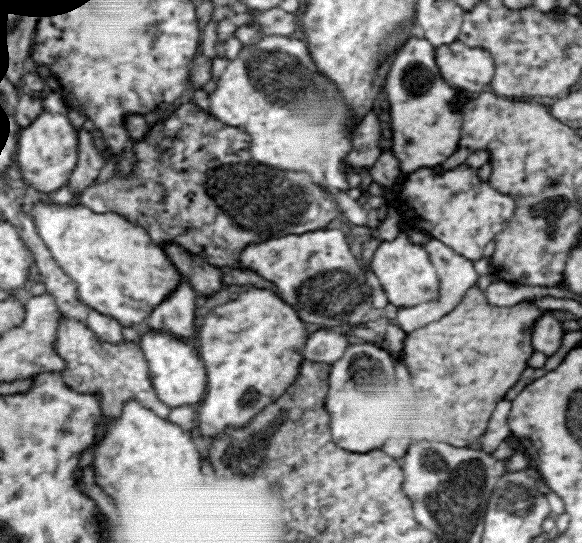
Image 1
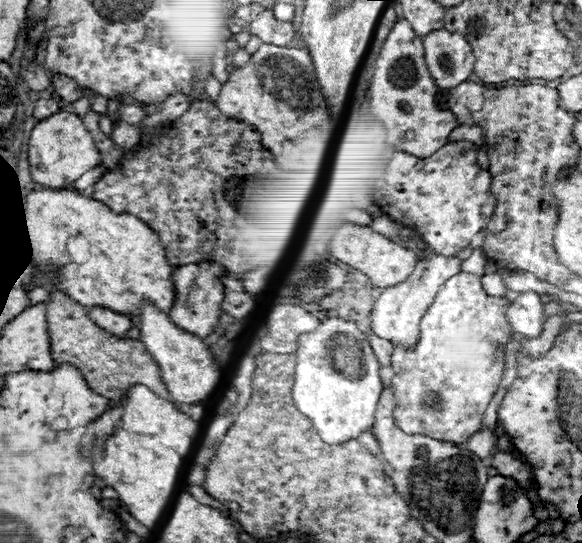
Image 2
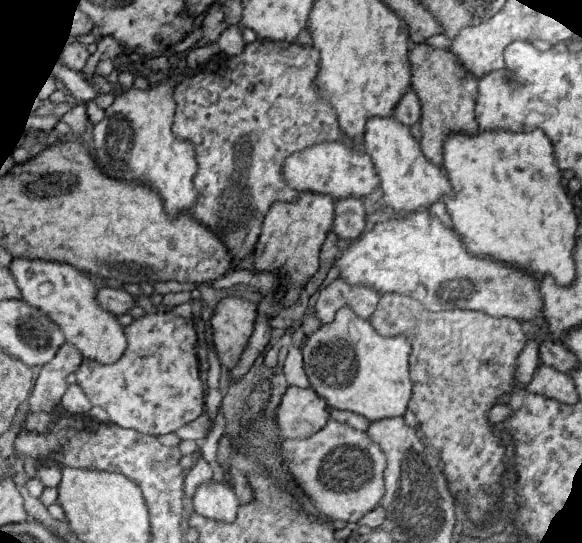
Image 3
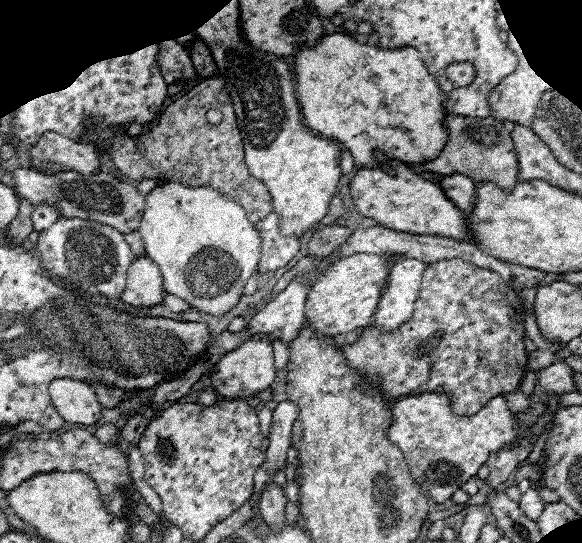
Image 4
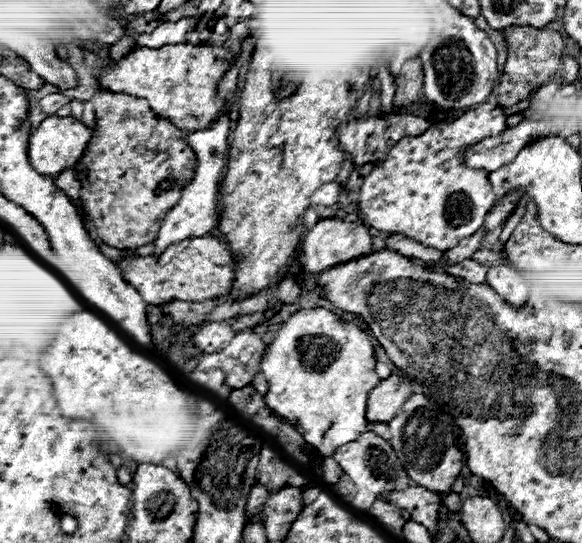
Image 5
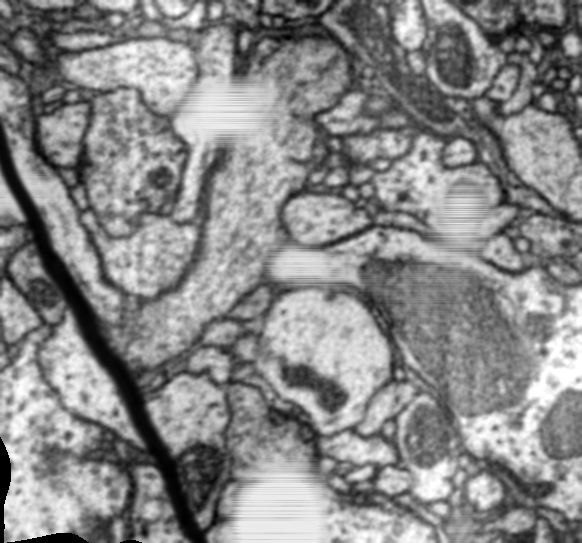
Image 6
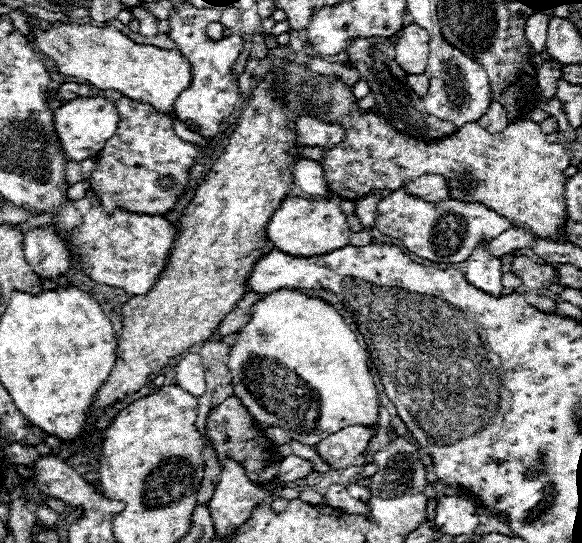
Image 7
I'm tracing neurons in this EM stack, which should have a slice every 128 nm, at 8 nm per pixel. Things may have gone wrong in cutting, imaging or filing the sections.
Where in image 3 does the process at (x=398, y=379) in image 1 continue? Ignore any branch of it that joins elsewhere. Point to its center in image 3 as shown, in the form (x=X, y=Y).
(x=418, y=503)

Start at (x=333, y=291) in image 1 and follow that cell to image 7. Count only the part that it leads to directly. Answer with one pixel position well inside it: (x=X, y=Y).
(x=129, y=251)

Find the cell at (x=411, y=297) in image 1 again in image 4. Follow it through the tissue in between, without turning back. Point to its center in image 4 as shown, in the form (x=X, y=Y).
(x=248, y=368)

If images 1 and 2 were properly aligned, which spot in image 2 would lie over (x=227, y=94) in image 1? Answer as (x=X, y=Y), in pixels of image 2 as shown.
(x=248, y=105)

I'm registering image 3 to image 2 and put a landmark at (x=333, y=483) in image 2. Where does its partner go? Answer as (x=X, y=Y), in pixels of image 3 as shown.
(x=461, y=413)

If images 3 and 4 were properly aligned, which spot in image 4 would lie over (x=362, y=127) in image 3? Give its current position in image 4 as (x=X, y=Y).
(x=429, y=229)

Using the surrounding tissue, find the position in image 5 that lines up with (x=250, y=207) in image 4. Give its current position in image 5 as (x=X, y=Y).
(x=259, y=398)

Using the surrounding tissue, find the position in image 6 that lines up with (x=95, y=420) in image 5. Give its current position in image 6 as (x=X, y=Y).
(x=105, y=427)

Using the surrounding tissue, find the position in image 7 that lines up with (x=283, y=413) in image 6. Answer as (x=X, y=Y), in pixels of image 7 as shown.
(x=265, y=427)

